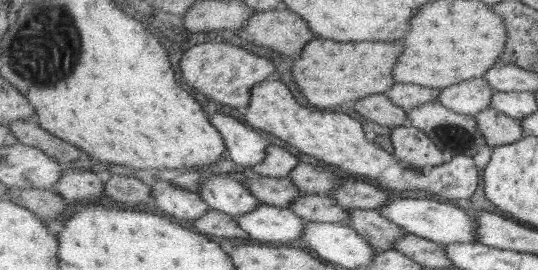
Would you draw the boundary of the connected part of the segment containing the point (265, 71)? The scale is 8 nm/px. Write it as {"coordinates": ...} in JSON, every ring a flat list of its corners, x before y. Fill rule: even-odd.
{"coordinates":[[213,39,192,47,182,57,182,75,188,85,214,101,232,105,245,111,251,102,255,85,266,81,276,71,276,65,268,57,258,56,232,43]]}

